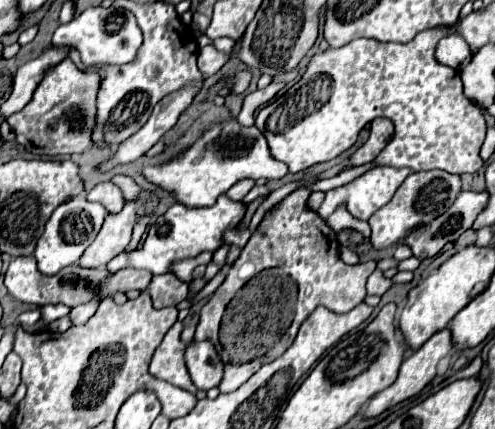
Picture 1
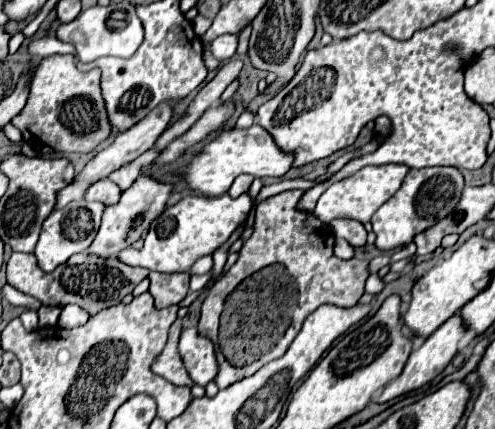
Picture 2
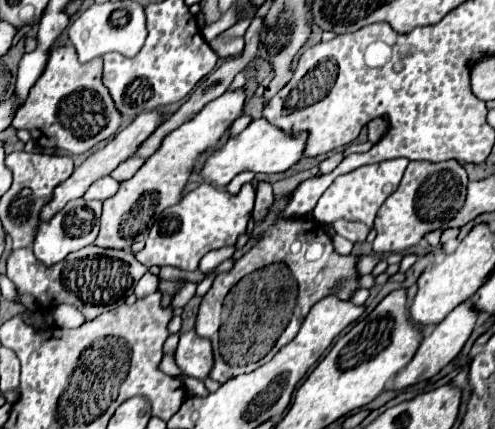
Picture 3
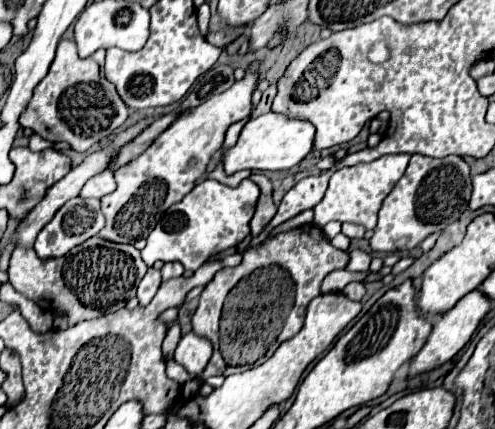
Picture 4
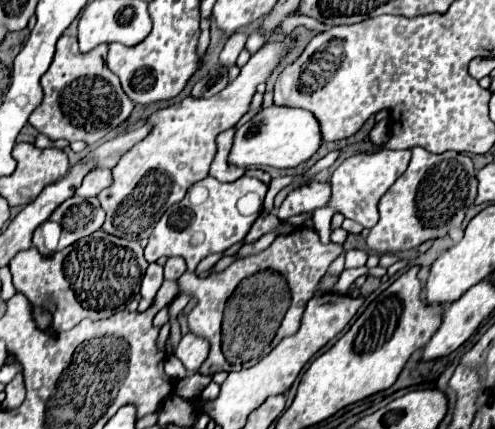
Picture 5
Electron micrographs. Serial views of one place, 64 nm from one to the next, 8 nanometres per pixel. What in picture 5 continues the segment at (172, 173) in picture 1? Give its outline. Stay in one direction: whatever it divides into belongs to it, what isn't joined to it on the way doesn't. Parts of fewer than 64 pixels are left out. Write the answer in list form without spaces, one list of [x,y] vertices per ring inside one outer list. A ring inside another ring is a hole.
[[[266,106],[252,120],[242,124],[234,134],[234,146],[230,150],[230,162],[242,168],[248,166],[274,166],[294,168],[310,160],[322,146],[322,130],[318,118],[302,108]]]

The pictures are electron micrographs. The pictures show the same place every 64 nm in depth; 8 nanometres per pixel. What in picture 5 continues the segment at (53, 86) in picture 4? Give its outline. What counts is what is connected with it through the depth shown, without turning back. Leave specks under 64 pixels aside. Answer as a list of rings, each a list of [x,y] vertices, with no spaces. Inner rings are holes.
[[[60,36],[54,60],[40,80],[44,100],[28,120],[40,134],[50,140],[64,138],[68,142],[84,140],[96,144],[130,116],[134,102],[122,90],[120,78],[108,70],[106,54],[108,44],[100,44],[90,52],[80,52],[76,36]]]

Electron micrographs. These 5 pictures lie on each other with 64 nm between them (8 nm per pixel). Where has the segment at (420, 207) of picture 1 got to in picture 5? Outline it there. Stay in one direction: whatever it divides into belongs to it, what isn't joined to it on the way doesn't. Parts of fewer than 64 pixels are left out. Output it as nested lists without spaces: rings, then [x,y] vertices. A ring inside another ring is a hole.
[[[412,148],[410,166],[378,202],[380,220],[366,236],[366,246],[378,254],[392,254],[448,236],[452,228],[462,224],[468,208],[476,200],[476,194],[476,170],[468,154],[452,150],[432,154],[424,148]]]

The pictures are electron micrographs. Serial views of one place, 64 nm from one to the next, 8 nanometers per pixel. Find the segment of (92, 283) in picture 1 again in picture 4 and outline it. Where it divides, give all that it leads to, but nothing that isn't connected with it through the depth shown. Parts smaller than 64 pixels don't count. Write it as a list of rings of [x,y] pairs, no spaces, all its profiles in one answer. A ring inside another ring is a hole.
[[[92,236],[84,244],[72,248],[66,256],[48,260],[40,260],[34,248],[14,248],[8,278],[20,294],[36,302],[40,308],[60,312],[56,328],[64,330],[82,320],[100,318],[126,306],[146,270],[148,266],[134,244],[118,244],[102,236]]]

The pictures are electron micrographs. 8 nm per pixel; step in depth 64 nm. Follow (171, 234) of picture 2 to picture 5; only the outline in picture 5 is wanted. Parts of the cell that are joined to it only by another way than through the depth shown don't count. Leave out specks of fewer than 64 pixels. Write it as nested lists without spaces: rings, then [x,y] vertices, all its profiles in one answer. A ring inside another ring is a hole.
[[[206,176],[204,180],[196,182],[188,190],[184,200],[170,206],[154,226],[148,238],[148,246],[144,248],[146,260],[156,262],[160,256],[166,258],[182,256],[188,264],[188,272],[194,272],[198,262],[208,254],[223,253],[230,246],[242,242],[248,230],[252,228],[254,220],[260,216],[250,212],[244,214],[238,210],[238,200],[250,192],[258,194],[260,200],[264,200],[268,192],[268,184],[264,184],[258,178],[246,178],[246,176],[234,182],[218,182],[212,176]]]

